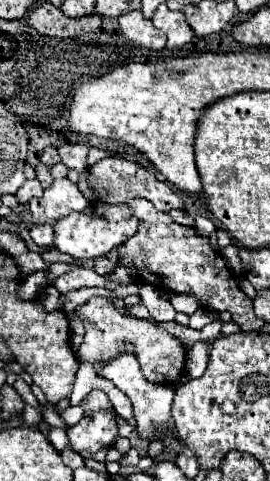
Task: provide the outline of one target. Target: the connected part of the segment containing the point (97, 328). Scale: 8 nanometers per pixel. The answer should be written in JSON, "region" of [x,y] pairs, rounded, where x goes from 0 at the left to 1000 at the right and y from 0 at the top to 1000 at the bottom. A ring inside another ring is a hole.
{"region":[[[374,617],[330,622],[315,634],[285,638],[256,659],[285,659],[315,676],[315,701],[307,701],[307,713],[285,730],[293,751],[322,751],[352,767],[374,767],[381,755],[396,755],[426,738],[456,734],[456,721],[463,721],[456,713],[493,713],[507,726],[515,755],[522,755],[522,771],[567,775],[567,767],[574,767],[574,780],[530,780],[544,792],[559,792],[559,796],[611,796],[611,792],[641,796],[670,784],[670,771],[685,763],[685,721],[670,717],[670,709],[656,701],[641,701],[633,692],[619,692],[589,676],[530,667],[530,663],[485,663],[485,659],[463,663],[419,638],[411,626],[374,622]]]}

